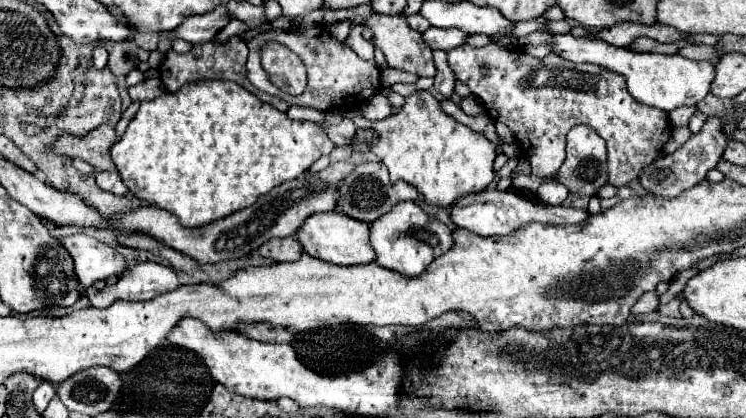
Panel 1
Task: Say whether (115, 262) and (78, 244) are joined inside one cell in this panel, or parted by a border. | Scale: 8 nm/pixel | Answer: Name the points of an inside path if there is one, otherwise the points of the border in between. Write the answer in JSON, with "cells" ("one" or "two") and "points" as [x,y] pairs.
{"cells":"one","points":[[97,261]]}

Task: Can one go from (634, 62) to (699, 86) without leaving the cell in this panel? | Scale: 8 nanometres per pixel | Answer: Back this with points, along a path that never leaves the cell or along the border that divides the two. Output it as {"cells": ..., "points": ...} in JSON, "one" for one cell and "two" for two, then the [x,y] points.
{"cells":"one","points":[[672,74]]}

